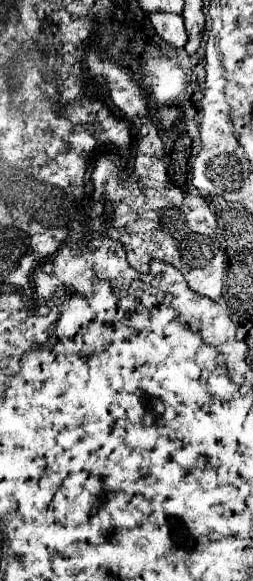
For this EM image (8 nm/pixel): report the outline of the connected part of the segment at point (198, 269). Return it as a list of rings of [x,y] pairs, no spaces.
[[[202,247],[198,249],[198,265],[190,265],[188,285],[198,295],[206,295],[212,301],[222,297],[224,289],[224,253],[208,255]]]

